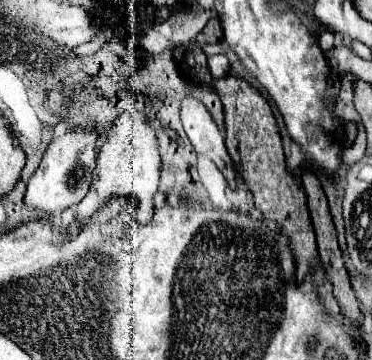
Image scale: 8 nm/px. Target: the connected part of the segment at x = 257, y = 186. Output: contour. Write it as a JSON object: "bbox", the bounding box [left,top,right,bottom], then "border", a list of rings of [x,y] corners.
{"bbox":[212,73,318,281],"border":[[[228,73],[226,77],[214,79],[212,87],[224,105],[228,155],[232,157],[238,173],[250,187],[256,209],[264,215],[264,219],[276,221],[280,231],[290,237],[290,247],[296,257],[296,281],[302,281],[308,273],[314,271],[312,263],[318,251],[306,207],[306,195],[300,189],[298,179],[286,169],[286,157],[282,151],[282,139],[274,113],[268,101],[258,93],[258,89],[236,75]]]}

